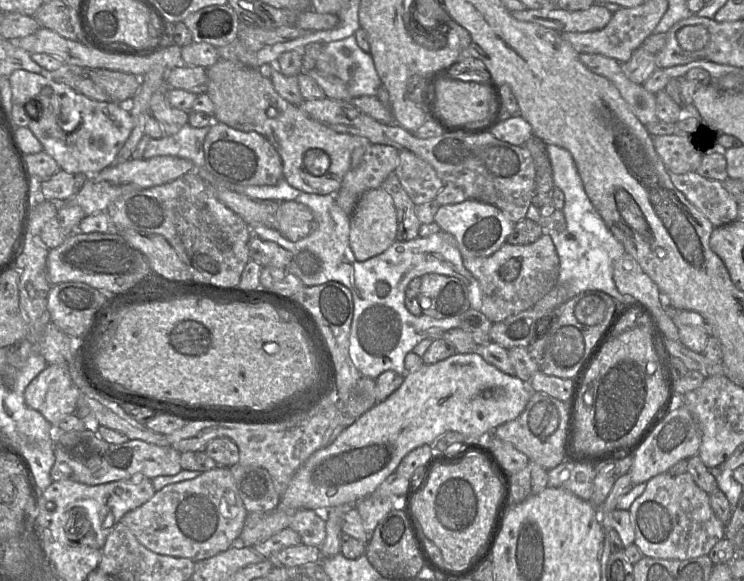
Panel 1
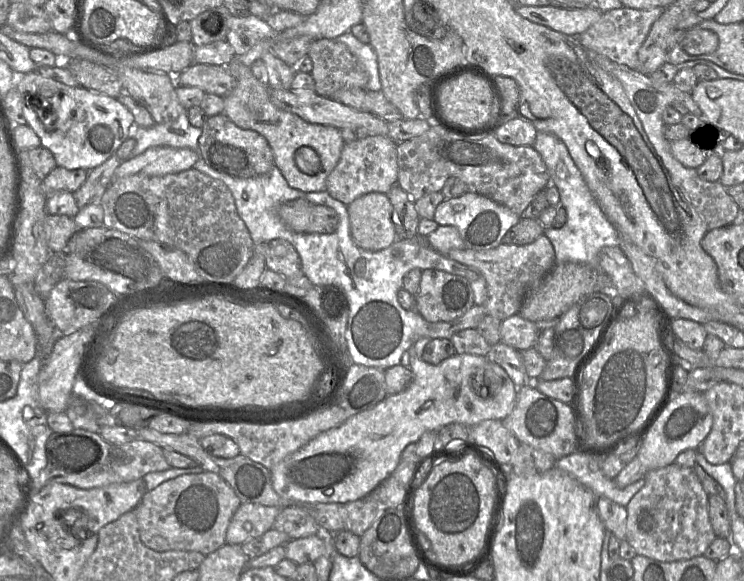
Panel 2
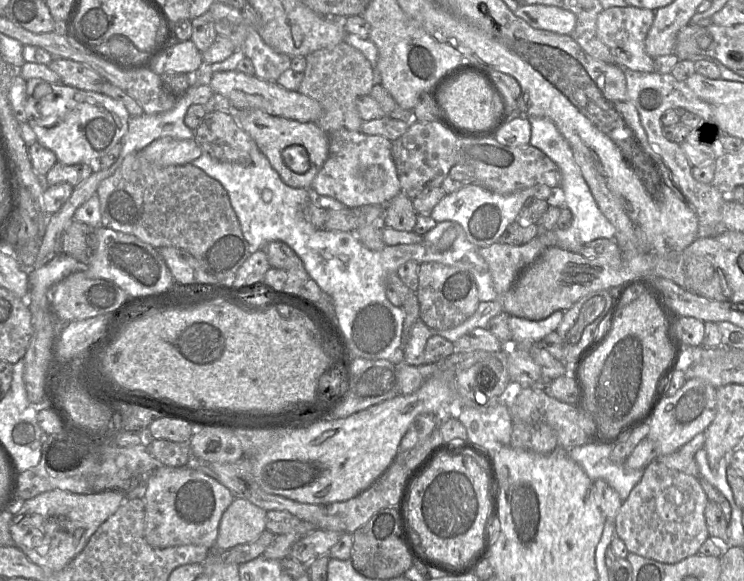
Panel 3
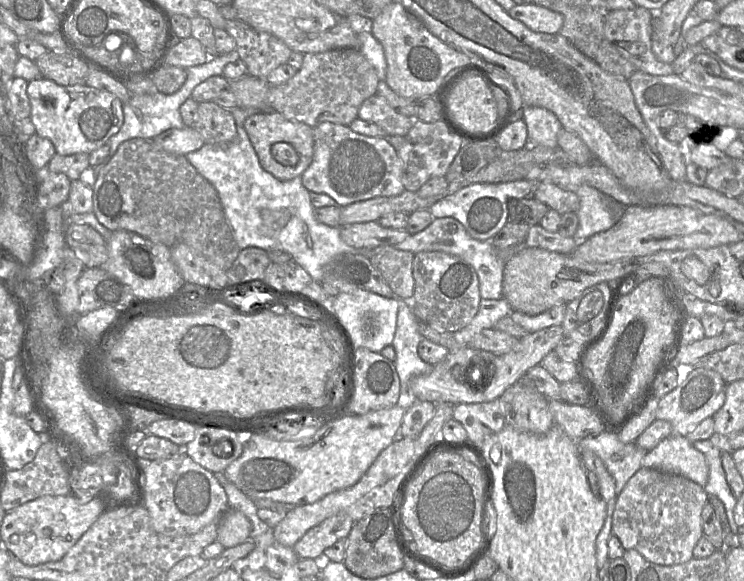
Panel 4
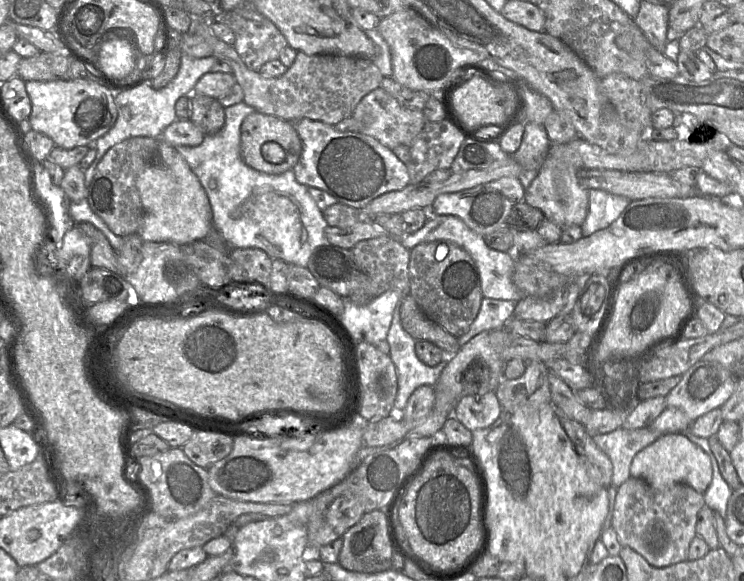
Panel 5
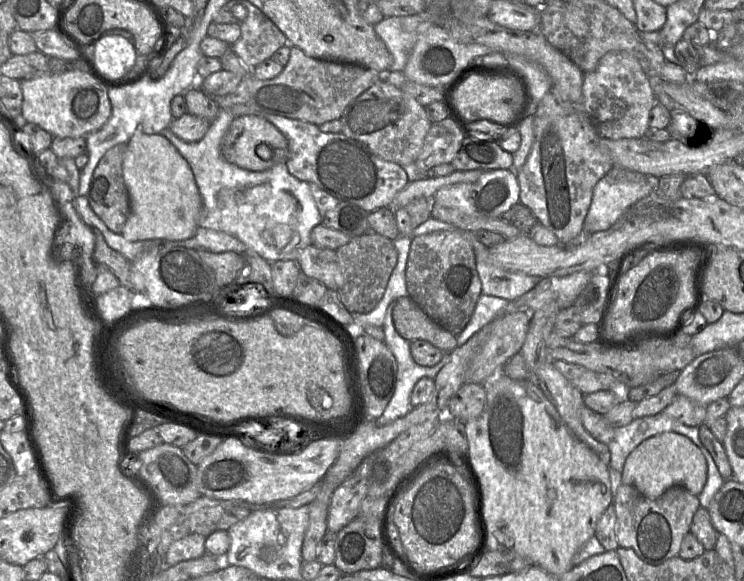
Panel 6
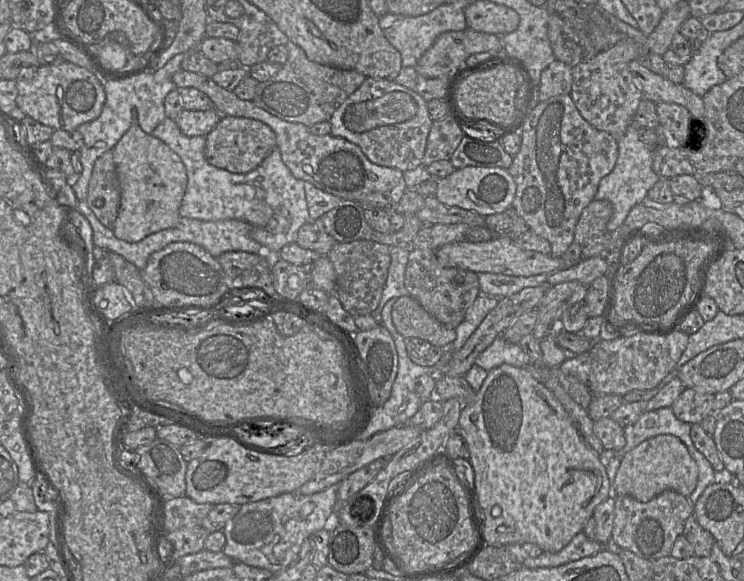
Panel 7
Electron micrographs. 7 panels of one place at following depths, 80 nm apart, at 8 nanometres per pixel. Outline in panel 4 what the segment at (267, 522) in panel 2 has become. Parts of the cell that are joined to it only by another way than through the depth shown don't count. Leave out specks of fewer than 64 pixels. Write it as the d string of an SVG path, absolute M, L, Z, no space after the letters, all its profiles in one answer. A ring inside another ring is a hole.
M228 508L220 518L216 540L225 548L231 548L250 538L252 538L250 520L241 511Z

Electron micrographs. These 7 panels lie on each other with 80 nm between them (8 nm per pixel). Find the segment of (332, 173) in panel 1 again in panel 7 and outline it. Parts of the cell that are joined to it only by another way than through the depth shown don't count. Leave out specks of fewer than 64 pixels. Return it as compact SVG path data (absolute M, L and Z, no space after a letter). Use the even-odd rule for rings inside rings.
M222 116L214 129L206 135L205 157L215 167L233 173L248 173L257 168L276 147L276 134L267 124L245 117Z

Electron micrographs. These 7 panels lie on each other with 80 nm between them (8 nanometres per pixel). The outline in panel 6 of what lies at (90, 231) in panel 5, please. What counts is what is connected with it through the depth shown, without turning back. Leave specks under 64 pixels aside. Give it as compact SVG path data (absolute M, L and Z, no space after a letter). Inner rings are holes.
M92 228L95 235L93 259L96 264L105 264L118 278L120 285L134 290L131 282L131 261L106 243L102 233Z

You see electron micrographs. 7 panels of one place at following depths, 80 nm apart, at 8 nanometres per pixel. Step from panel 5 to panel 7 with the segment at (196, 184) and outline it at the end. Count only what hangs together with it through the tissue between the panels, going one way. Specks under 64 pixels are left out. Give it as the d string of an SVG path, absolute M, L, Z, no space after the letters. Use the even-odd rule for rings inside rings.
M131 126L113 147L120 185L120 206L112 229L116 238L136 243L155 232L175 227L187 188L187 172L180 157L162 140Z

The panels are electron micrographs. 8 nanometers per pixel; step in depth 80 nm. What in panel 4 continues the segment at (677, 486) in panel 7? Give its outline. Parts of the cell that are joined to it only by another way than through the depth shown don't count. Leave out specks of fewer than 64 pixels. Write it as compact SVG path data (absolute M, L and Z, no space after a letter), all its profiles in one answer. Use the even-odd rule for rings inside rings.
M672 434L648 451L642 467L683 476L704 487L709 466L705 456L685 437Z

